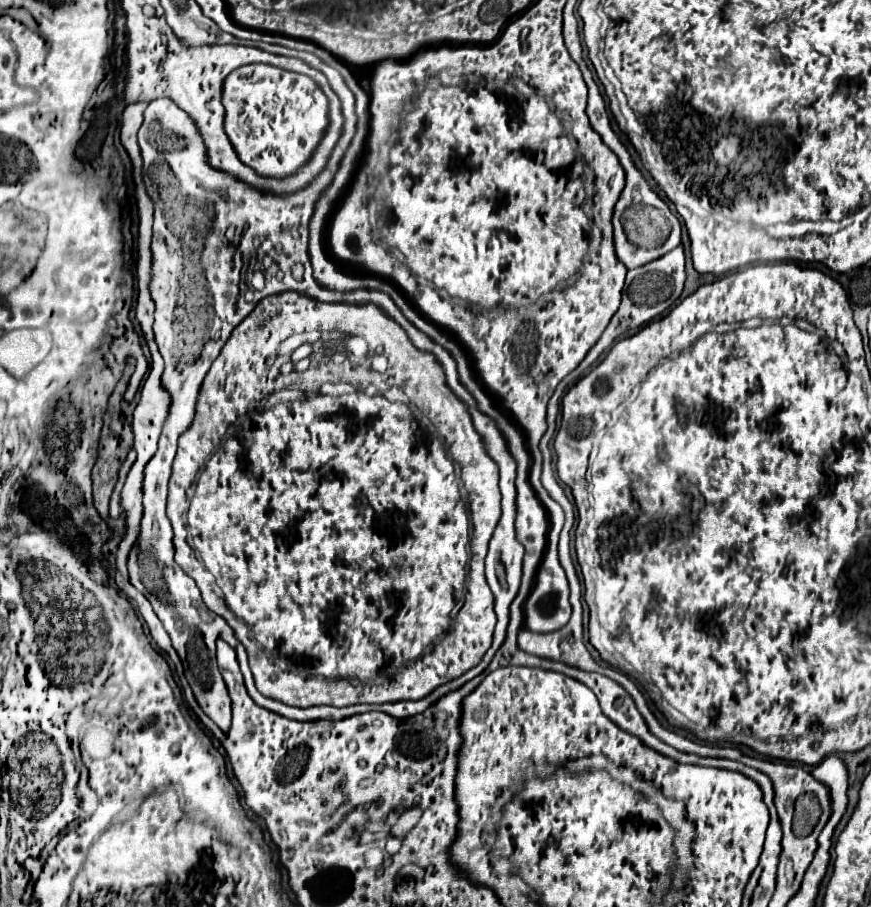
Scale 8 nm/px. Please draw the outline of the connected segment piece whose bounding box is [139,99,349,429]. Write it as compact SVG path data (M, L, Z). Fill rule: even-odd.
M155 99L147 105L143 113L143 125L139 129L139 147L143 155L143 181L147 195L153 201L153 241L151 241L151 281L149 281L149 293L155 303L153 313L153 333L155 343L163 359L185 359L185 429L193 421L195 415L195 401L197 391L201 387L203 377L207 375L213 359L219 355L221 347L229 339L231 331L245 319L253 307L253 303L245 303L239 295L239 271L235 271L235 255L239 253L239 243L243 243L243 237L249 241L251 237L271 239L277 251L277 265L283 273L283 279L275 279L267 283L263 291L257 291L257 301L265 295L279 293L279 291L299 291L319 301L337 301L341 295L349 295L349 291L327 291L321 287L313 277L313 267L307 253L309 243L309 231L305 231L305 223L301 223L301 215L309 215L309 211L301 211L305 203L305 191L299 191L297 195L261 195L261 191L253 191L243 183L237 183L229 179L225 183L225 175L219 171L213 171L209 165L205 165L205 147L201 147L201 137L197 135L197 127L189 123L189 115L181 111L173 101L169 99ZM185 207L201 207L201 211L213 215L212 225L209 225L209 215L197 213L197 223L185 223ZM303 263L305 273L303 279L297 281L293 277L293 265Z

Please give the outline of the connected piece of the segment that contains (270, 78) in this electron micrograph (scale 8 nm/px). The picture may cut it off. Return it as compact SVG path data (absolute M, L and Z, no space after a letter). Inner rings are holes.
M251 63L237 67L223 81L223 107L225 107L225 129L231 145L239 159L263 177L289 177L295 175L315 153L327 125L329 125L329 99L319 85L301 73L291 73L275 65Z

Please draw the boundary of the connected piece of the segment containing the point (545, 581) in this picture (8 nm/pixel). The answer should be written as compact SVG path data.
M545 559L539 567L535 587L529 599L525 601L525 623L535 633L551 633L567 625L569 617L571 617L571 603L569 603L569 585L565 571L557 559Z

